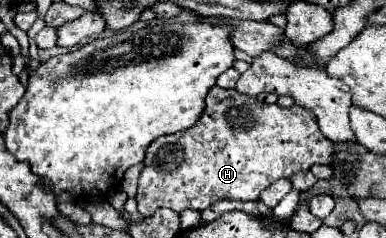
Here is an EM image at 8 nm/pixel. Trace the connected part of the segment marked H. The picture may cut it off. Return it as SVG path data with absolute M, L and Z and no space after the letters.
M212 87L206 97L202 119L188 131L158 137L144 157L144 169L138 181L138 213L142 217L154 215L156 209L168 207L182 213L184 209L204 211L220 199L256 201L260 191L280 177L292 177L298 171L308 171L312 165L330 165L334 157L334 143L328 141L316 123L316 115L306 107L278 107L260 103L256 97L242 95L236 89Z

